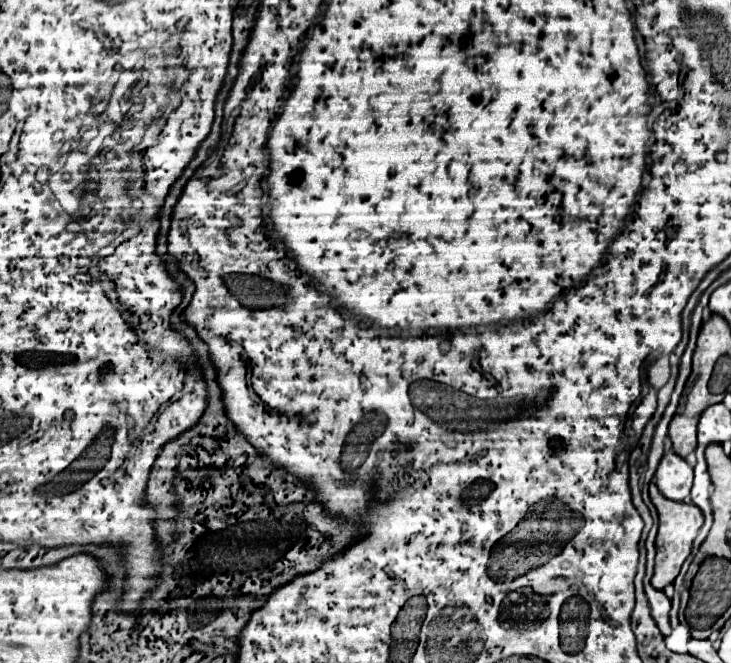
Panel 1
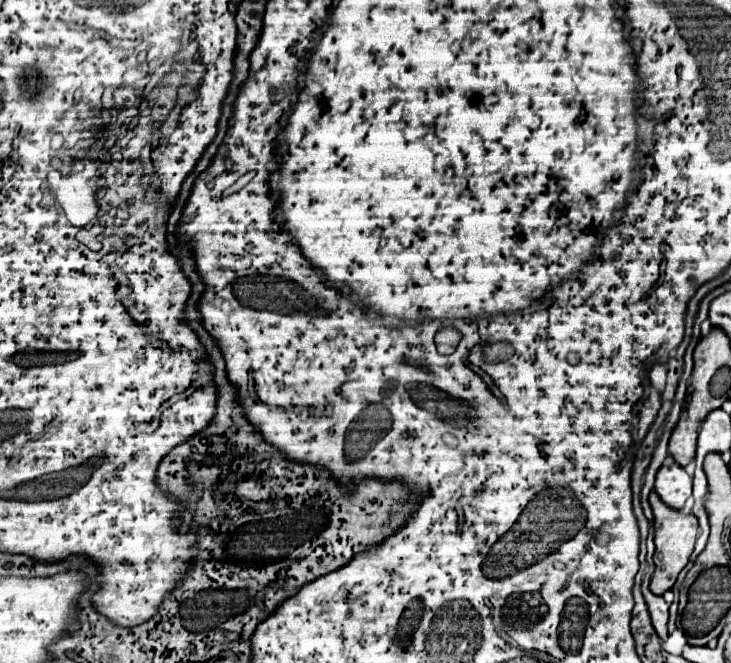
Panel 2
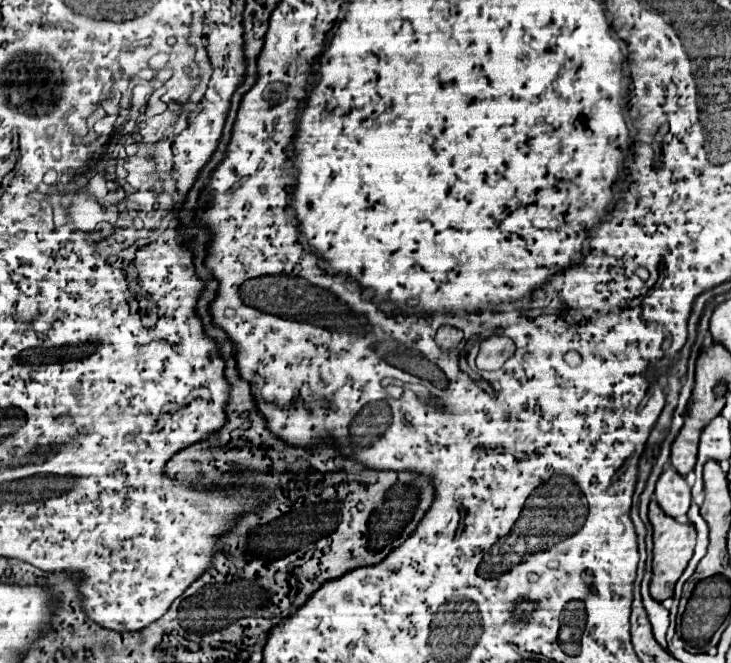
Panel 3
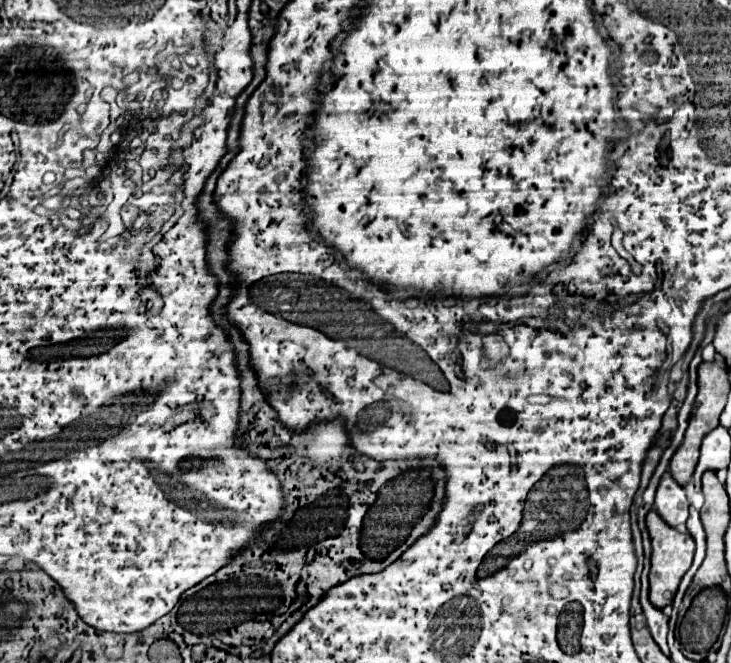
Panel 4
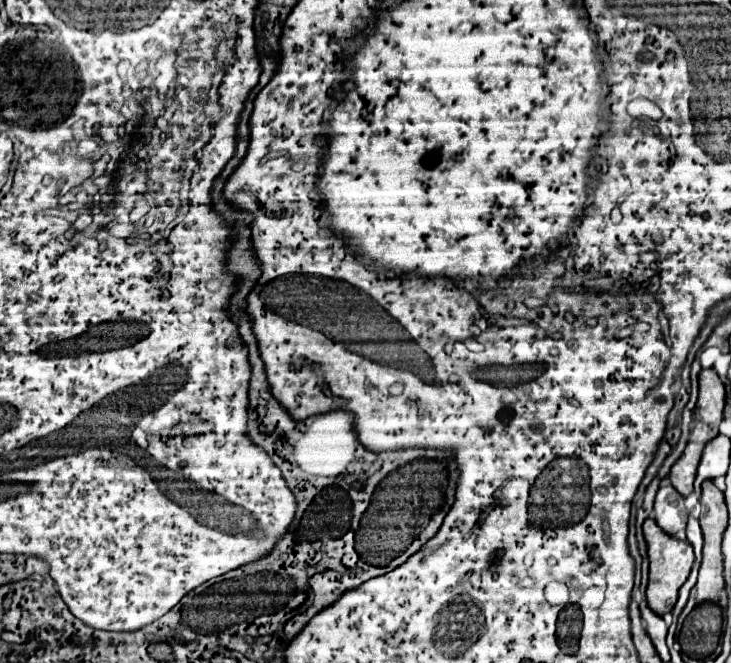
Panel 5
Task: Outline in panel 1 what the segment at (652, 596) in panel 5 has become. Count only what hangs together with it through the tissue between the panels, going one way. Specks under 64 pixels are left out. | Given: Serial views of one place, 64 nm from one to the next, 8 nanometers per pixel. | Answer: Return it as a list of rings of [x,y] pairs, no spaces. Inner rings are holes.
[[[650,484],[650,500],[656,506],[658,520],[660,520],[658,536],[656,536],[656,570],[652,576],[652,586],[656,590],[664,590],[668,584],[674,582],[684,560],[692,552],[692,542],[702,526],[702,512],[696,506],[688,506],[686,502],[670,502],[658,492],[656,484]]]

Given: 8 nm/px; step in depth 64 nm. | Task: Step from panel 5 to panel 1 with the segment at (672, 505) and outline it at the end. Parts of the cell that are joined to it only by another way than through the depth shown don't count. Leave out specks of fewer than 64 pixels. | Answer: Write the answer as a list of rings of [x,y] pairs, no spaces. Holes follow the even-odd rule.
[[[666,450],[656,470],[654,482],[666,498],[674,502],[684,502],[692,488],[692,476],[694,476],[694,470],[688,466],[688,462],[682,460],[672,450]]]

